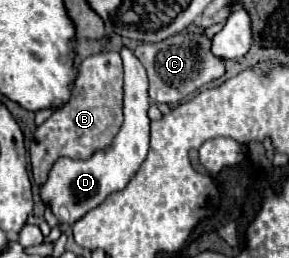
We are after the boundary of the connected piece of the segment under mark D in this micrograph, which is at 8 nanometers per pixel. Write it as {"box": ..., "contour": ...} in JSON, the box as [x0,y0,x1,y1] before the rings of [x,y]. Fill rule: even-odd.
{"box":[41,50,149,224],"contour":[[[121,50],[123,66],[125,66],[125,120],[117,136],[113,138],[111,146],[105,150],[97,150],[87,160],[73,160],[73,158],[59,158],[49,172],[49,180],[41,186],[43,202],[51,202],[53,214],[61,224],[77,222],[85,212],[99,206],[111,192],[125,188],[129,178],[137,172],[141,162],[149,150],[149,94],[147,94],[147,74],[141,62],[133,56],[131,50]]]}

